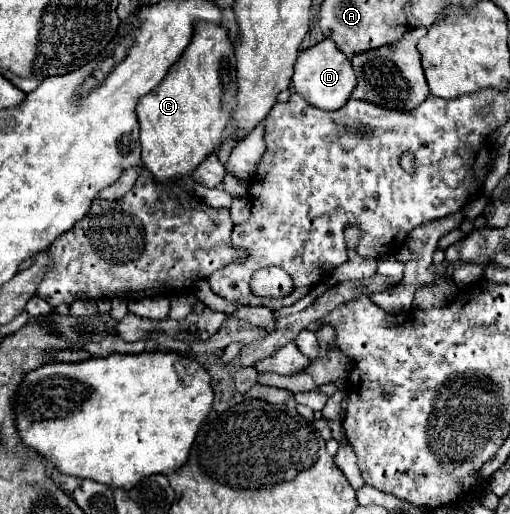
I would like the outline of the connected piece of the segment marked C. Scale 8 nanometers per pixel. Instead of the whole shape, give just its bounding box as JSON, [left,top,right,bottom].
[137,22,237,184]

